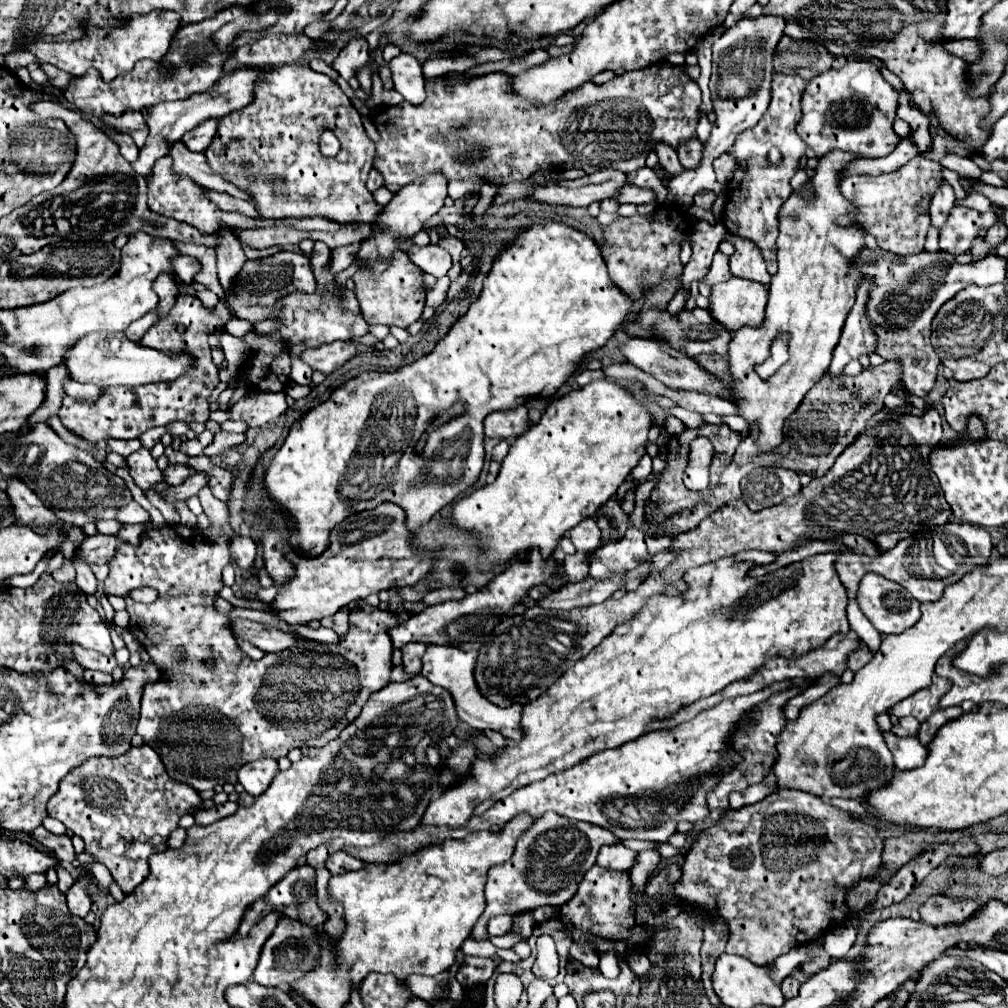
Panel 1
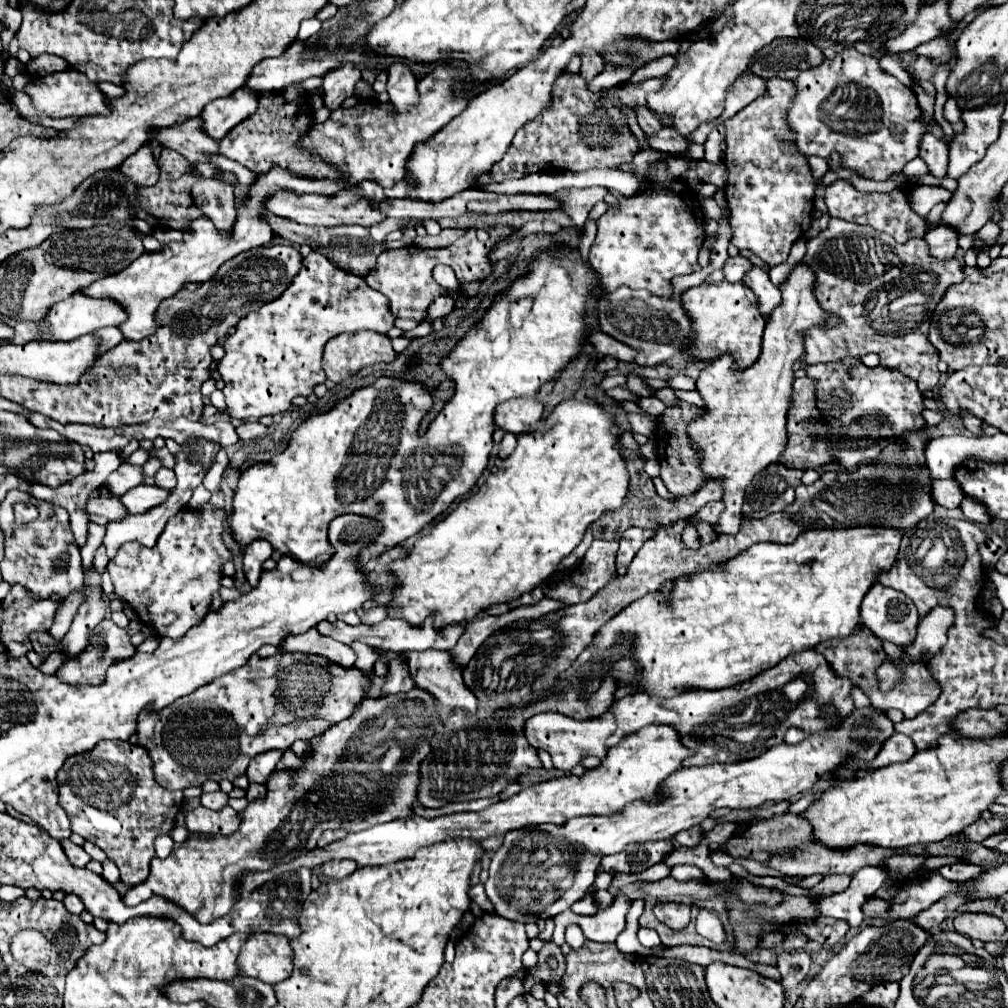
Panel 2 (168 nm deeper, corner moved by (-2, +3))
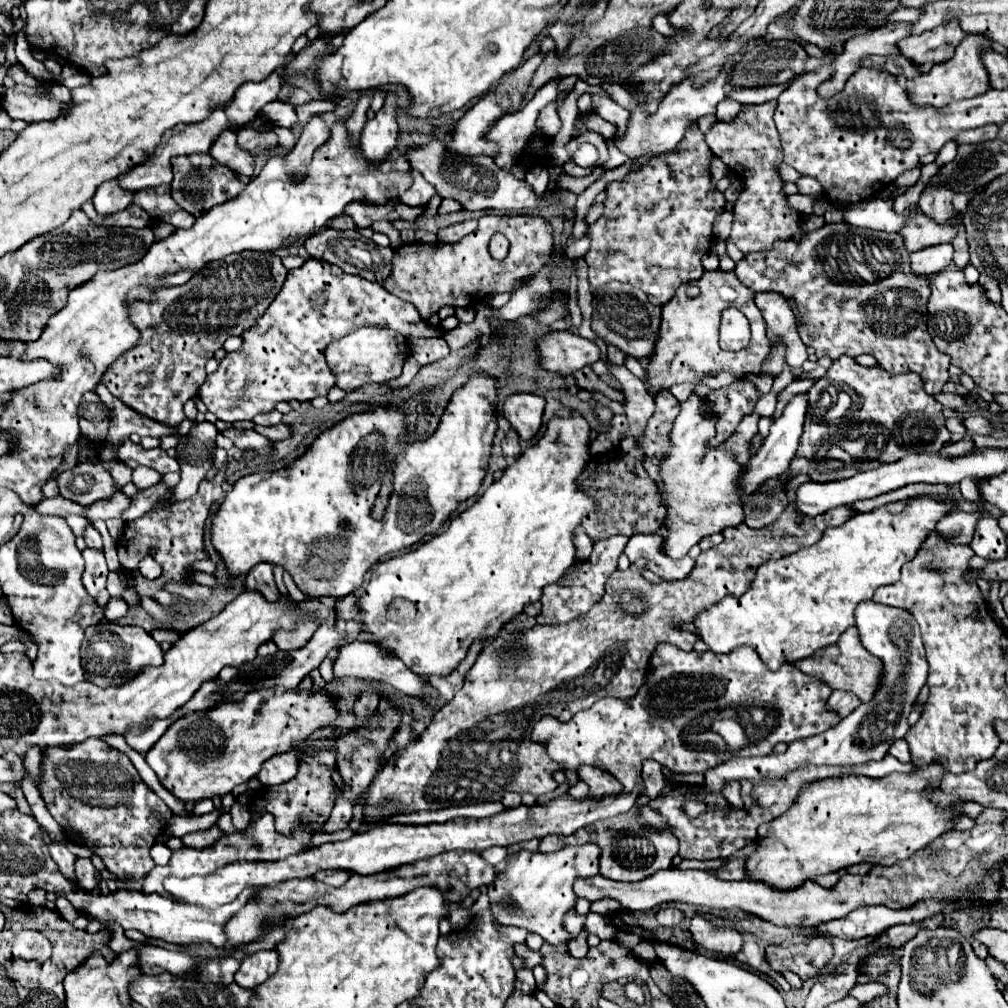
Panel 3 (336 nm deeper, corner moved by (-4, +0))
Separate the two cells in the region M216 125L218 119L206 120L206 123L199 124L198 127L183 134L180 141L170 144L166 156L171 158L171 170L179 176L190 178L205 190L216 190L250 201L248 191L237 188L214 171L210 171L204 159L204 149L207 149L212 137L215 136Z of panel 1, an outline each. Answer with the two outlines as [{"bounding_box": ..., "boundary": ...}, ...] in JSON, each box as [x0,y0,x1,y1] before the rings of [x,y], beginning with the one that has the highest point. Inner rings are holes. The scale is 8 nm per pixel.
[{"bounding_box":[180,119,218,153],"boundary":[[[218,119],[206,120],[206,123],[199,124],[198,127],[183,134],[180,143],[191,152],[204,153],[204,149],[207,149],[216,134],[216,125],[218,125]]]},{"bounding_box":[166,141,251,200],"boundary":[[[177,141],[170,144],[166,156],[170,156],[171,170],[175,174],[190,178],[198,186],[204,187],[205,190],[216,190],[217,192],[231,194],[235,198],[251,200],[248,191],[237,188],[214,171],[210,171],[206,159],[204,159],[204,153],[191,152],[180,141]]]}]

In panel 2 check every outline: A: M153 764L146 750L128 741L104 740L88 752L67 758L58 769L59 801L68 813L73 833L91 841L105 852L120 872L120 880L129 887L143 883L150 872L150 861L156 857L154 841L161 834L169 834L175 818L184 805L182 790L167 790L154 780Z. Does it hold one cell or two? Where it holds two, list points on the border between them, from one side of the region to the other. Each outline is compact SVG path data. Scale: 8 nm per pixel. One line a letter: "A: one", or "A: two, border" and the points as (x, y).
A: one

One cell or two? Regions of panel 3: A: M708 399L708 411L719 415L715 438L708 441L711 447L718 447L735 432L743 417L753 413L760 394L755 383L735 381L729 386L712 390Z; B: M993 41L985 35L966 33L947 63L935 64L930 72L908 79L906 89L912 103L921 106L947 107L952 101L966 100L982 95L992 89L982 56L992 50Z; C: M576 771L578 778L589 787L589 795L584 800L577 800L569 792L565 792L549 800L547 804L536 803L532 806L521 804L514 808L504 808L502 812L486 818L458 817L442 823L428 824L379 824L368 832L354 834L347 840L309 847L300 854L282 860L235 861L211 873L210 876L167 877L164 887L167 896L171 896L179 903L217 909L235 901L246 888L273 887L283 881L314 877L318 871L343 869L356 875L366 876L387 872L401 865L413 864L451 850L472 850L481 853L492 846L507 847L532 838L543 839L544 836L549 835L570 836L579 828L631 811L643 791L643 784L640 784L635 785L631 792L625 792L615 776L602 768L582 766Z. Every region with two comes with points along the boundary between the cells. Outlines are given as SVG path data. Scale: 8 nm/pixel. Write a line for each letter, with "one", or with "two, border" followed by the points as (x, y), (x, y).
A: one
B: one
C: two, border (622, 790), (608, 792), (600, 796), (589, 795)

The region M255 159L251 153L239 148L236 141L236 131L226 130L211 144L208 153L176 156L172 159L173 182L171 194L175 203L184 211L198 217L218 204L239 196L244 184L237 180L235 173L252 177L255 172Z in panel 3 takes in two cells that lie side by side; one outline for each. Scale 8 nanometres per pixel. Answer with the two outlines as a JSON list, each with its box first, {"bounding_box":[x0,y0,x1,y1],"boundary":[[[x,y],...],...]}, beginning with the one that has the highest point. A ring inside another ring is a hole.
[{"bounding_box":[208,130,255,177],"boundary":[[[226,130],[211,144],[208,155],[214,157],[223,165],[231,168],[234,173],[252,177],[255,172],[255,159],[251,153],[239,148],[236,141],[236,131]]]},{"bounding_box":[170,153,244,217],"boundary":[[[208,153],[176,156],[173,157],[172,164],[174,175],[173,182],[170,184],[172,198],[180,208],[195,217],[208,213],[208,210],[218,204],[235,199],[244,187],[231,168],[221,164]]]}]

